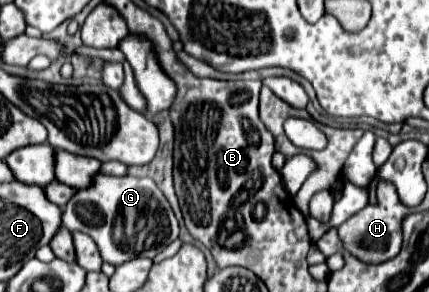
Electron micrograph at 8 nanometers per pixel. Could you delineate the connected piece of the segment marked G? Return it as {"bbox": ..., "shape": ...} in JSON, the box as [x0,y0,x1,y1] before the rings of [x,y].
{"bbox":[62,173,178,265],"shape":[[[96,173],[94,183],[78,189],[62,209],[62,225],[94,239],[100,255],[110,265],[122,265],[134,257],[154,257],[178,239],[178,219],[170,203],[150,177],[114,177]]]}

